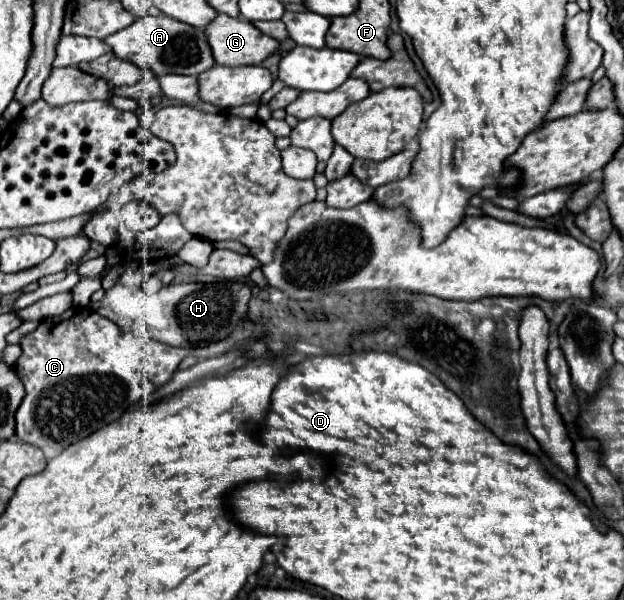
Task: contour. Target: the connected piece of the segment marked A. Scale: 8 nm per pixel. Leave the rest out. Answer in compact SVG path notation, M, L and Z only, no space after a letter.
M142 16L136 18L128 28L110 34L104 38L108 46L112 46L114 54L122 60L134 62L140 68L162 76L162 74L192 74L198 76L200 72L214 66L212 50L206 42L206 34L202 28L192 28L170 16Z

